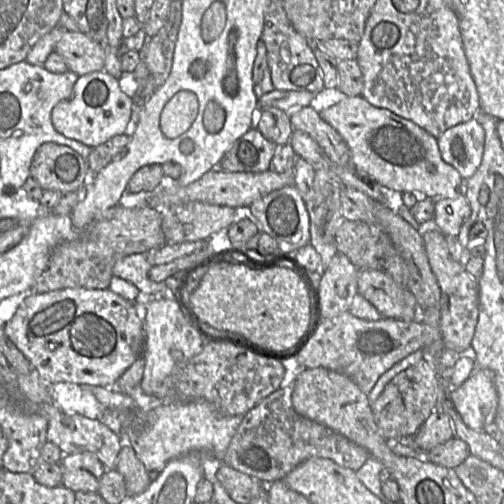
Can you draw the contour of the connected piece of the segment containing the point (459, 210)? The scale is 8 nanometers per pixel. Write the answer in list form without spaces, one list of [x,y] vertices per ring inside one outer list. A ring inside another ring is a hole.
[[[462,193],[457,198],[435,199],[433,225],[445,236],[454,236],[460,232],[461,226],[469,218],[471,208],[465,195]]]

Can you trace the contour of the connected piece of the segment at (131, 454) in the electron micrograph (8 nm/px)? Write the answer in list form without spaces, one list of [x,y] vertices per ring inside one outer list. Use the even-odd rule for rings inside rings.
[[[123,443],[121,446],[115,469],[124,478],[127,496],[143,493],[151,483],[149,473],[129,443]]]

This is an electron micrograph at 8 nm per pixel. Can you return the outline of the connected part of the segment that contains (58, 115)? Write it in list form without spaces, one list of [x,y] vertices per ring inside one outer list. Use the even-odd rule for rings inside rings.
[[[106,71],[92,72],[78,77],[72,96],[52,109],[51,121],[55,130],[65,137],[93,148],[115,135],[131,137],[135,129],[133,99],[122,91],[119,80]]]

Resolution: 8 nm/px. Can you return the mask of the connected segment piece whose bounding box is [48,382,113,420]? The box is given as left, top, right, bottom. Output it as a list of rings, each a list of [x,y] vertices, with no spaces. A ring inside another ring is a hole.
[[[58,382],[48,385],[48,388],[54,403],[66,414],[80,414],[89,419],[101,420],[113,411],[99,403],[93,394],[81,385]]]

